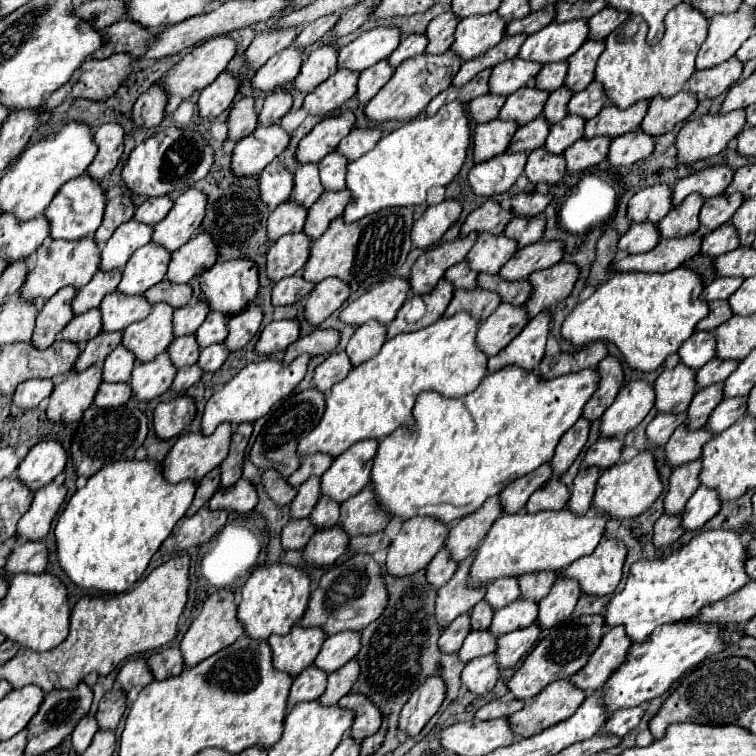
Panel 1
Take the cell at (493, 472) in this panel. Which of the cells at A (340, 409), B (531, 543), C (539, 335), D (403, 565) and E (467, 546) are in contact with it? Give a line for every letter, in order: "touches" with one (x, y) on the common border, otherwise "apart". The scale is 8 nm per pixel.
A: touches (438, 393)
B: apart
C: touches (512, 364)
D: touches (431, 516)
E: touches (475, 509)

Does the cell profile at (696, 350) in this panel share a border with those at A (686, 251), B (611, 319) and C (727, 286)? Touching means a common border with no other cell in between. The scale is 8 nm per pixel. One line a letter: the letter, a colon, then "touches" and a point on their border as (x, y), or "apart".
A: apart
B: touches (685, 339)
C: apart

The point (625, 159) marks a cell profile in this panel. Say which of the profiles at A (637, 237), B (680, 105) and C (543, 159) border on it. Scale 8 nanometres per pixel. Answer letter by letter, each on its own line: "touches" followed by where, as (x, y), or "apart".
A: apart
B: touches (647, 133)
C: apart

